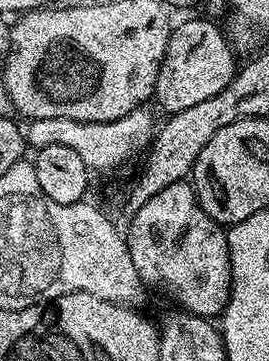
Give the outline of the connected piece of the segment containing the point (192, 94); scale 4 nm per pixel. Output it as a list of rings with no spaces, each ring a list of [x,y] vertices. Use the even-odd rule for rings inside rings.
[[[186,21],[183,25],[175,24],[170,31],[168,47],[164,51],[164,59],[160,63],[160,75],[156,79],[154,97],[166,108],[167,114],[184,111],[184,107],[193,107],[195,103],[204,103],[204,99],[212,99],[219,91],[224,91],[236,72],[234,65],[235,46],[229,36],[218,25],[210,21]]]

